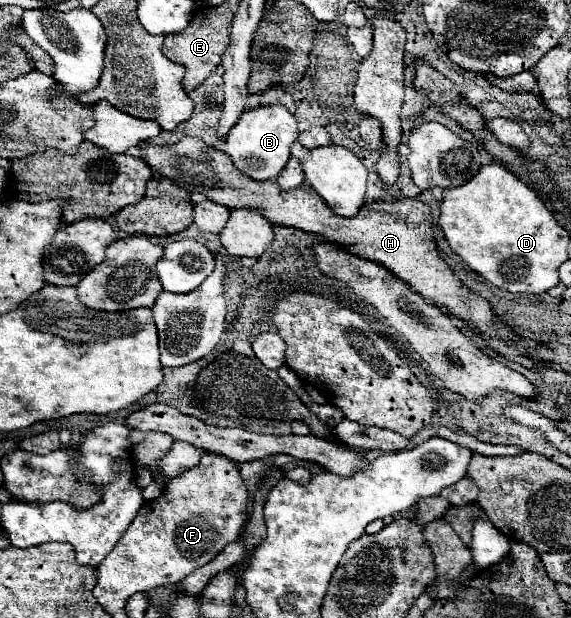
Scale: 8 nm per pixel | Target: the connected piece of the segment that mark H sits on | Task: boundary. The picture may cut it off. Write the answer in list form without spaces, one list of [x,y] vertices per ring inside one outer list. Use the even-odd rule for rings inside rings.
[[[184,137],[176,145],[142,145],[144,149],[144,161],[156,169],[160,175],[174,179],[176,185],[186,189],[188,193],[202,193],[210,201],[220,203],[228,209],[236,207],[252,207],[252,209],[262,209],[264,217],[272,225],[286,225],[294,229],[302,229],[308,233],[316,233],[330,243],[336,243],[340,247],[346,247],[356,257],[376,261],[384,265],[388,271],[398,275],[398,279],[406,281],[408,285],[414,287],[422,297],[446,307],[452,315],[460,317],[464,323],[468,323],[472,329],[478,331],[478,337],[486,341],[486,345],[494,347],[500,355],[504,355],[510,361],[518,361],[524,367],[534,367],[534,361],[526,355],[524,351],[532,355],[542,355],[550,357],[552,351],[530,343],[528,339],[518,339],[518,335],[510,335],[506,327],[490,327],[494,323],[494,313],[488,301],[482,297],[470,293],[468,289],[462,289],[460,281],[454,277],[454,273],[448,269],[448,265],[442,261],[438,255],[434,237],[432,237],[432,213],[430,207],[406,199],[406,201],[392,201],[392,203],[382,203],[382,201],[372,201],[360,207],[358,215],[350,219],[342,219],[318,199],[318,195],[312,189],[290,189],[282,191],[276,181],[254,181],[240,171],[236,171],[232,159],[224,151],[218,151],[214,147],[206,147],[202,139],[196,137]]]

